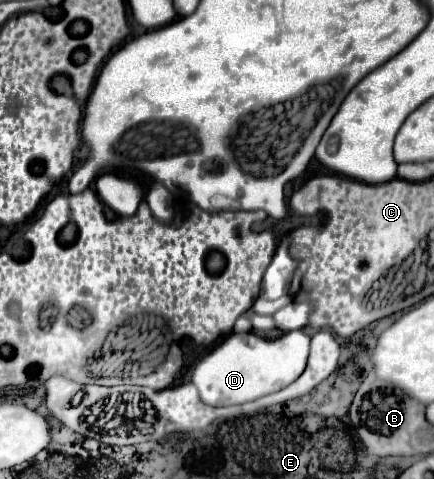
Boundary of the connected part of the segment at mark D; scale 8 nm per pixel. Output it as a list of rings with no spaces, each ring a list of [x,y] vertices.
[[[303,330],[289,332],[277,340],[263,340],[253,332],[231,334],[195,366],[193,384],[201,400],[209,406],[245,404],[279,392],[303,374],[309,356],[309,340]]]

